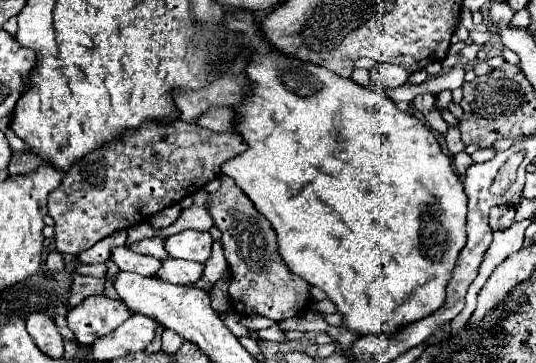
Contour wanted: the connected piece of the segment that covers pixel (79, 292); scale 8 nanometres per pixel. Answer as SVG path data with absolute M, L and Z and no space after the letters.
M73 274L73 286L71 286L71 296L69 296L71 306L81 304L87 296L101 296L101 294L105 294L105 280Z

